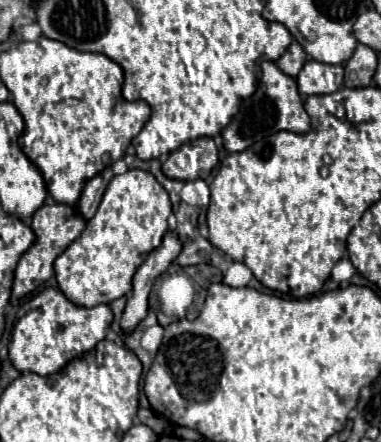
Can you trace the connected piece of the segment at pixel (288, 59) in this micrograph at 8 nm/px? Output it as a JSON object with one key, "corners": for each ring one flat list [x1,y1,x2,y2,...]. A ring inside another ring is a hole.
{"corners":[[293,41,293,43,289,45,289,49,279,57,277,67,279,67,283,73,287,73,287,75,297,77,297,73,299,73,301,67,305,65,305,61,307,61,307,55,305,55,303,47,301,47,297,41]]}

